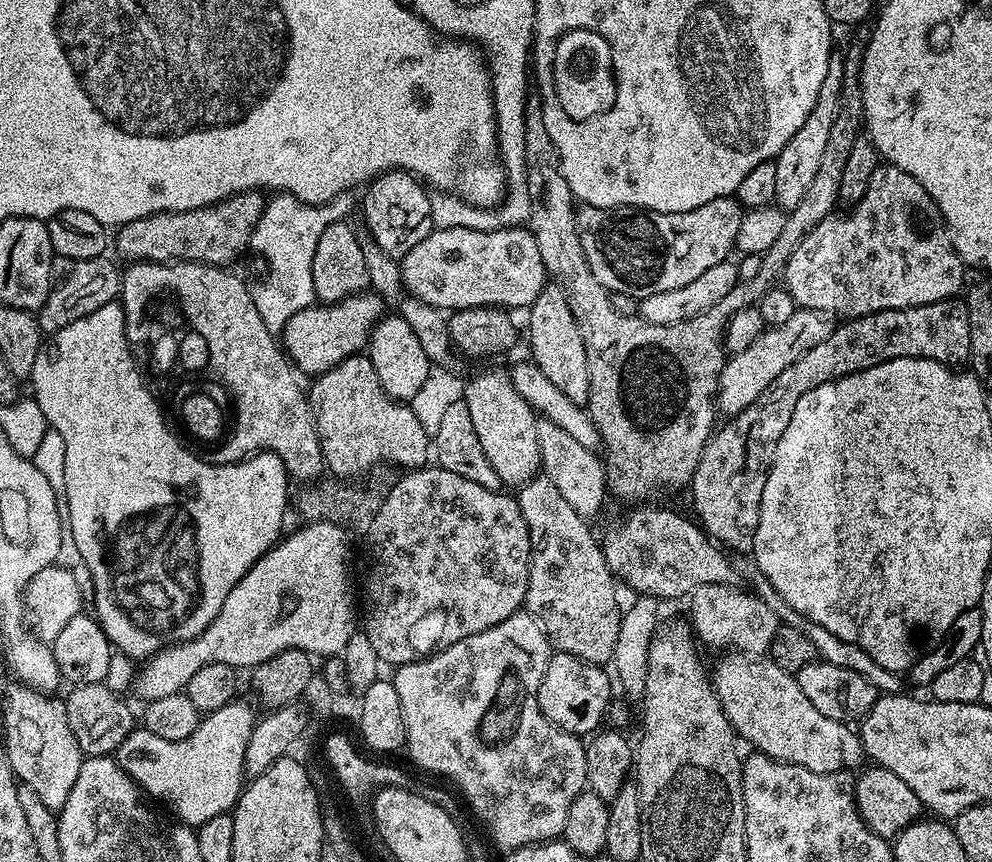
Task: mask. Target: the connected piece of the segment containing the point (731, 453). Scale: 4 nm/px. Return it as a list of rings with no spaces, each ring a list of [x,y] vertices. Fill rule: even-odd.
[[[963,299],[939,300],[922,306],[909,308],[891,308],[878,310],[874,314],[859,316],[853,320],[844,320],[837,323],[832,329],[830,338],[817,340],[814,350],[806,350],[794,366],[786,366],[782,374],[770,387],[754,402],[750,402],[744,410],[715,429],[708,437],[708,444],[698,458],[698,466],[694,470],[690,481],[692,488],[692,508],[695,519],[701,528],[708,533],[715,543],[725,549],[740,552],[736,554],[751,553],[754,546],[754,534],[758,530],[758,514],[762,506],[762,490],[766,486],[768,471],[774,458],[774,450],[778,446],[778,438],[782,438],[782,430],[790,422],[790,414],[794,414],[794,406],[798,406],[798,398],[814,386],[822,386],[827,380],[837,380],[855,372],[866,370],[870,366],[878,366],[894,358],[930,358],[949,366],[960,366],[968,360],[970,354],[970,318],[968,307]]]

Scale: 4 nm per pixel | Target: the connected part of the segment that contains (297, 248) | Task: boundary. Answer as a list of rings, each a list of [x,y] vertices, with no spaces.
[[[276,194],[267,201],[262,218],[258,218],[258,226],[252,231],[251,251],[257,252],[268,263],[272,273],[265,280],[251,285],[254,306],[258,306],[258,314],[262,314],[262,322],[266,322],[266,330],[273,334],[283,333],[286,322],[298,314],[298,310],[309,308],[317,303],[314,290],[314,278],[311,267],[314,263],[314,252],[318,240],[326,226],[336,221],[343,221],[352,208],[351,195],[335,196],[327,204],[304,204],[298,198],[287,194]]]

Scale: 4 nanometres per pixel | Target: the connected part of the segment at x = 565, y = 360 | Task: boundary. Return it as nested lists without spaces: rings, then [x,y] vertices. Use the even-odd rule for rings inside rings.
[[[555,282],[545,283],[538,298],[534,298],[531,308],[527,309],[526,316],[528,340],[532,343],[532,363],[540,367],[542,374],[546,374],[546,378],[550,378],[550,382],[554,382],[554,386],[558,386],[558,390],[570,398],[570,402],[587,405],[590,378],[586,366],[586,350],[582,334],[578,334],[574,314],[570,314],[570,306],[566,306],[566,294],[560,285]]]

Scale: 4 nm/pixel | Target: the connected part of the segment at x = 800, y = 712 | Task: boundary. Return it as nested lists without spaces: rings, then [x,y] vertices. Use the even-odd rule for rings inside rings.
[[[724,654],[720,661],[716,664],[716,669],[713,667],[710,672],[712,687],[716,690],[716,697],[720,699],[720,709],[726,714],[728,721],[732,723],[732,731],[736,733],[741,741],[744,740],[748,744],[753,744],[751,747],[755,751],[766,754],[775,760],[781,760],[787,764],[794,766],[806,766],[806,770],[811,772],[834,772],[837,774],[843,773],[843,768],[859,769],[865,763],[866,757],[864,747],[860,741],[860,733],[855,727],[849,726],[845,721],[835,720],[834,718],[826,718],[826,714],[822,714],[819,710],[814,710],[813,704],[810,703],[810,698],[806,698],[806,694],[802,694],[801,688],[798,686],[795,675],[786,670],[782,670],[782,666],[778,666],[771,658],[753,658],[747,654]]]

